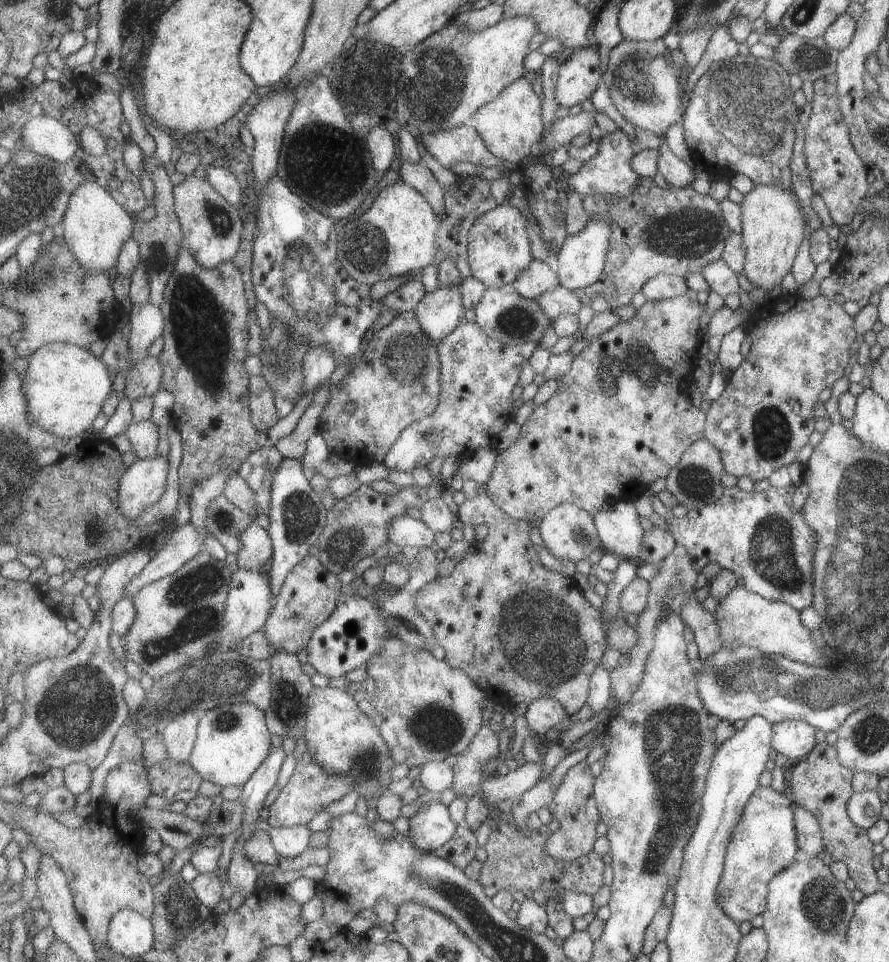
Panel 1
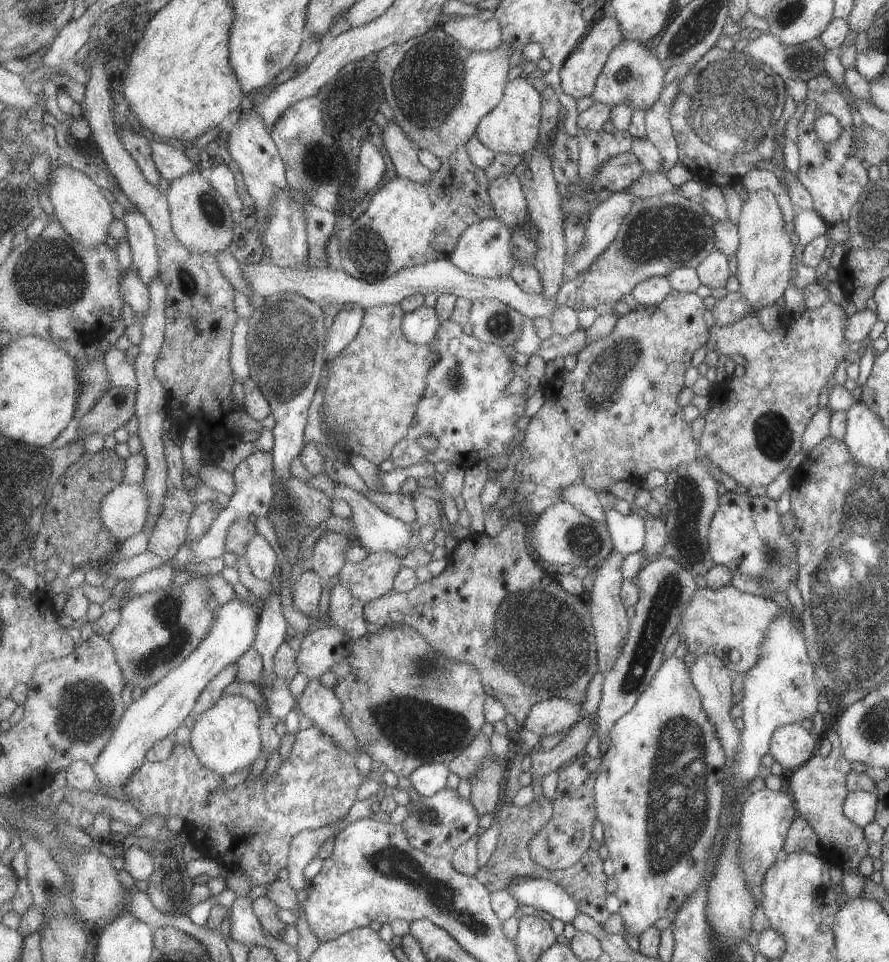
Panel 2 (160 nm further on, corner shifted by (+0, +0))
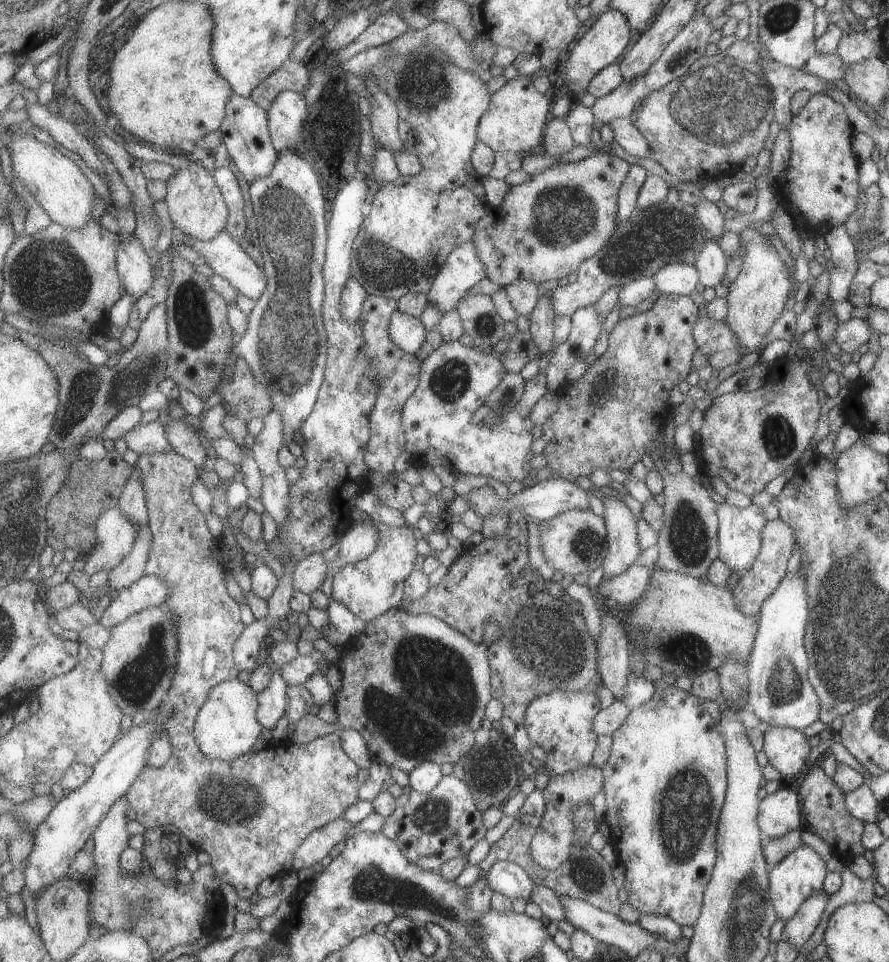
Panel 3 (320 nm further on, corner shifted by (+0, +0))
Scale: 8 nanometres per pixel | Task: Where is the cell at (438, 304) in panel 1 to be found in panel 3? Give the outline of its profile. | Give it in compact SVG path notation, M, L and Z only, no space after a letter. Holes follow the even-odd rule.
M399 310L394 312L390 335L394 343L405 352L416 355L425 344L427 331L419 317L405 314Z

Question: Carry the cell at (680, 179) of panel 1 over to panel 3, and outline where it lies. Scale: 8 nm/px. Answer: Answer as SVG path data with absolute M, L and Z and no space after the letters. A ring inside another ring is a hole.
M617 119L608 123L616 142L629 154L648 157L653 154L649 141L631 119Z

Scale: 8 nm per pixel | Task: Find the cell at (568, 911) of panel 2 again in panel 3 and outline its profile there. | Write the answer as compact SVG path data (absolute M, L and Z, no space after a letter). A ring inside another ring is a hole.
M499 861L490 868L488 883L494 893L501 893L512 899L522 898L527 903L531 902L531 892L537 886L522 866L509 861Z

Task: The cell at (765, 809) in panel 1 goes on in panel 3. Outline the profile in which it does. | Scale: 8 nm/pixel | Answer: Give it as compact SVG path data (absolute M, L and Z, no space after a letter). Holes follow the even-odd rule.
M779 788L775 792L767 793L759 801L759 828L762 828L768 840L783 836L786 832L799 830L801 813L799 796L789 788Z

